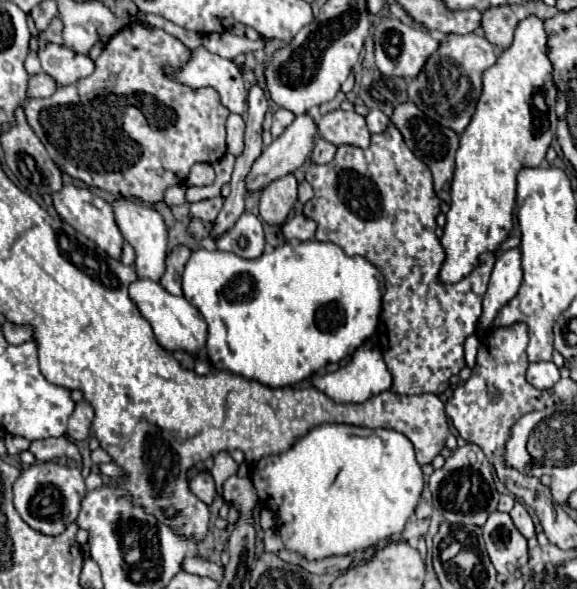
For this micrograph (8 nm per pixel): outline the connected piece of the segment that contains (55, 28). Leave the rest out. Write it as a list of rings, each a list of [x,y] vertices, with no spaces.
[[[56,16],[50,26],[42,32],[38,32],[38,40],[44,42],[44,44],[58,44],[58,46],[64,46],[64,38],[62,38],[62,30],[64,30],[64,24],[60,20],[60,16]]]

